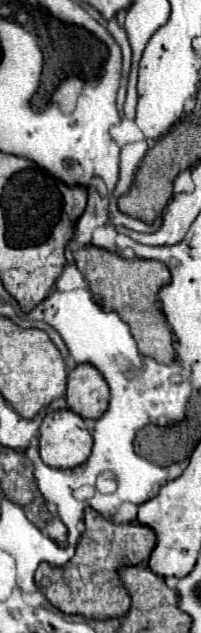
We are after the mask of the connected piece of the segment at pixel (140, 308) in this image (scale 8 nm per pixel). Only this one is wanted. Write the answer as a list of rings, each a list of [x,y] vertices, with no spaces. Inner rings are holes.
[[[86,245],[74,253],[76,267],[84,275],[90,291],[94,291],[94,299],[98,299],[98,305],[104,311],[118,311],[120,319],[130,327],[130,333],[134,335],[138,343],[140,355],[152,357],[158,363],[174,363],[174,341],[172,331],[166,323],[166,317],[156,307],[156,295],[158,291],[170,283],[170,271],[160,261],[148,261],[148,259],[122,259],[118,253]]]

